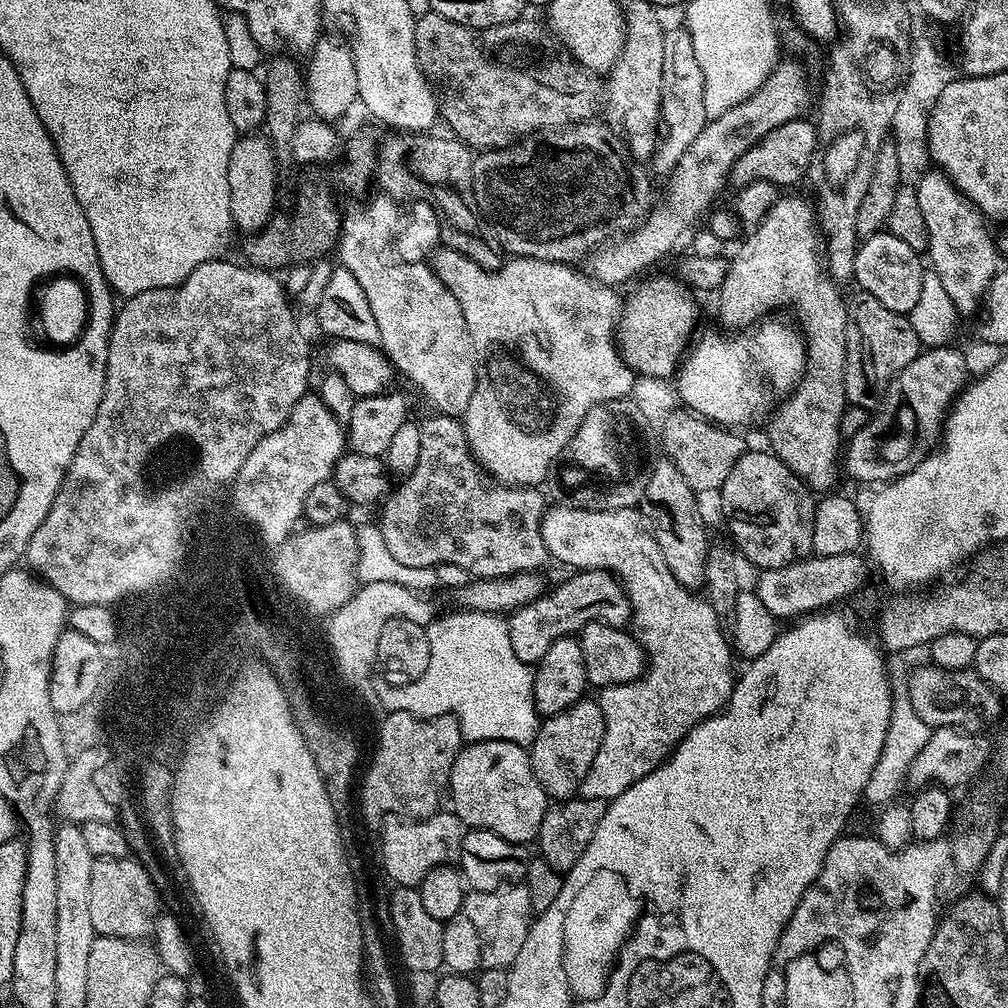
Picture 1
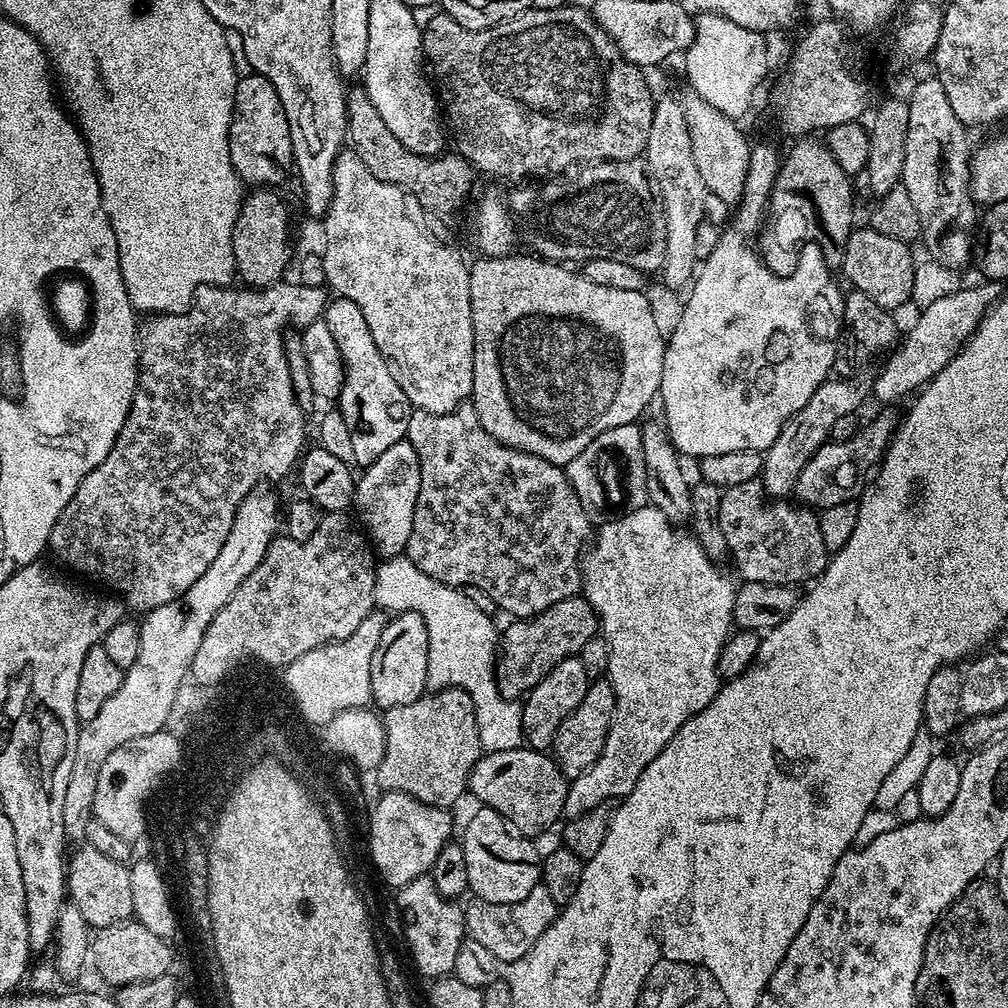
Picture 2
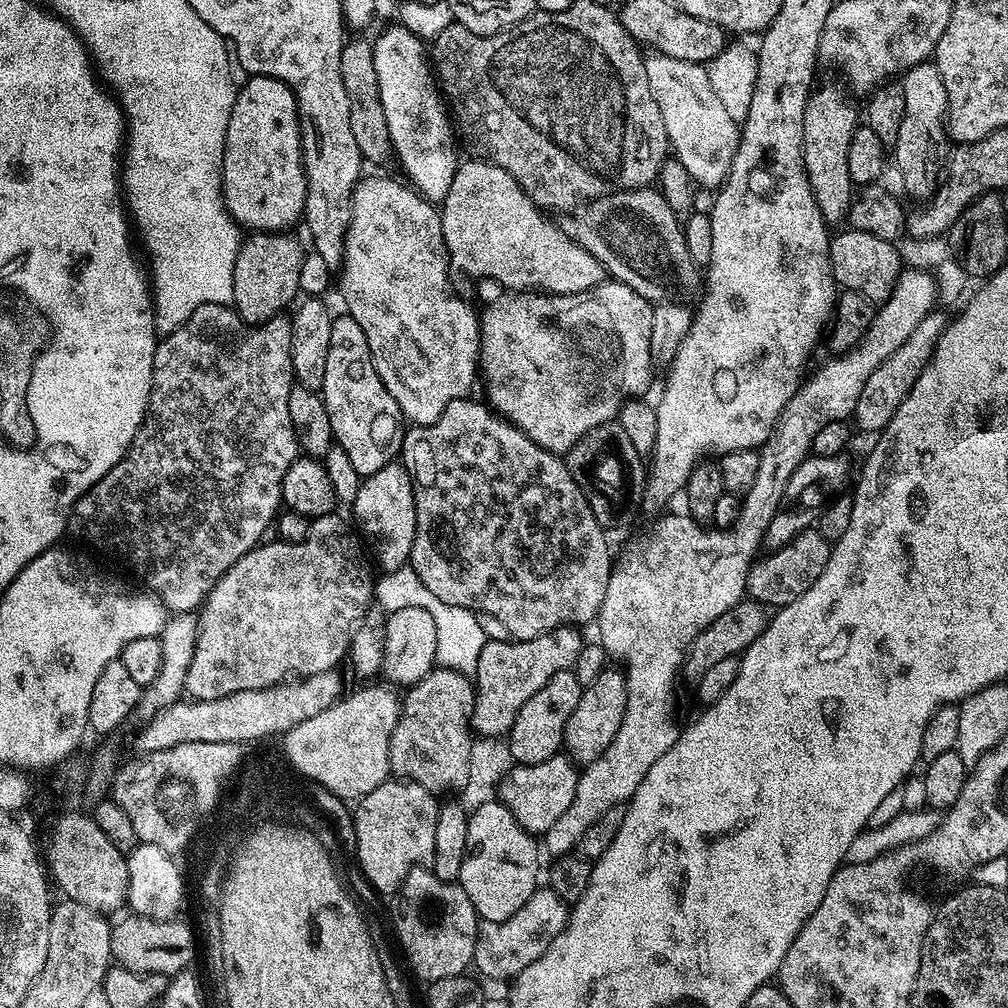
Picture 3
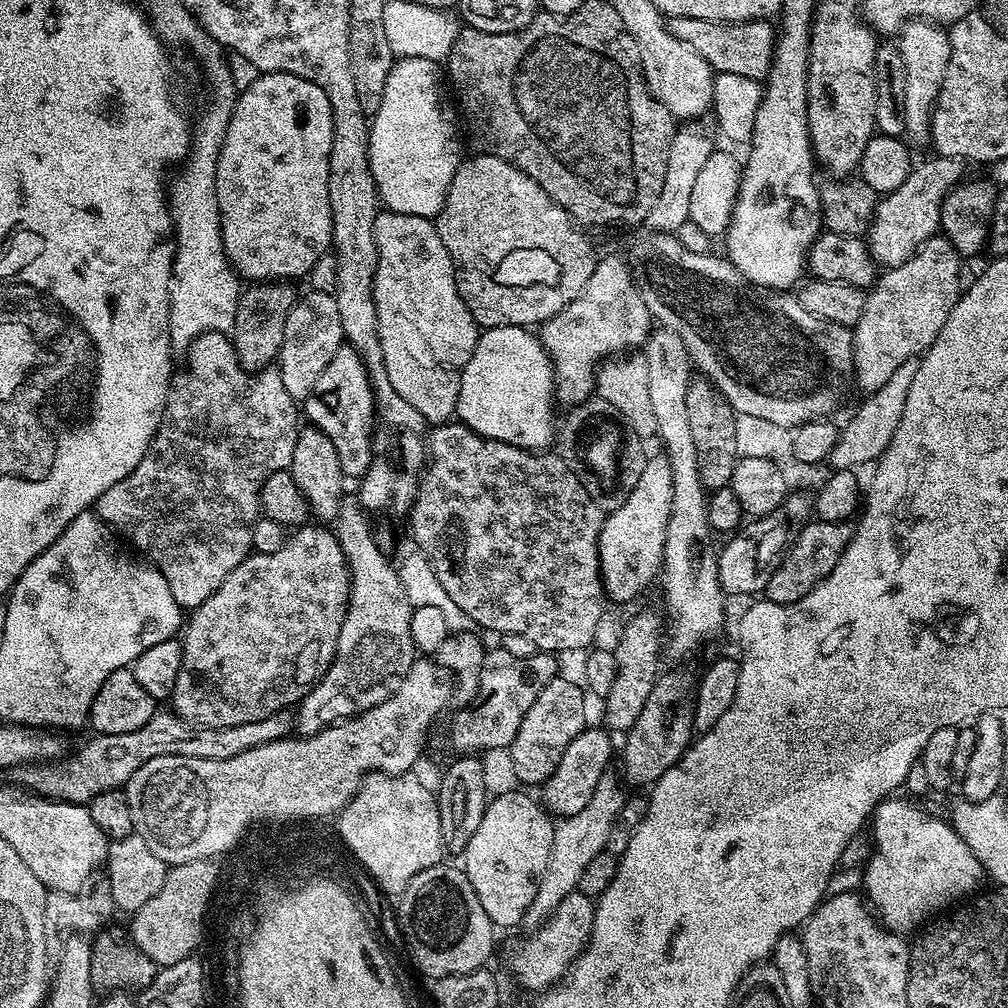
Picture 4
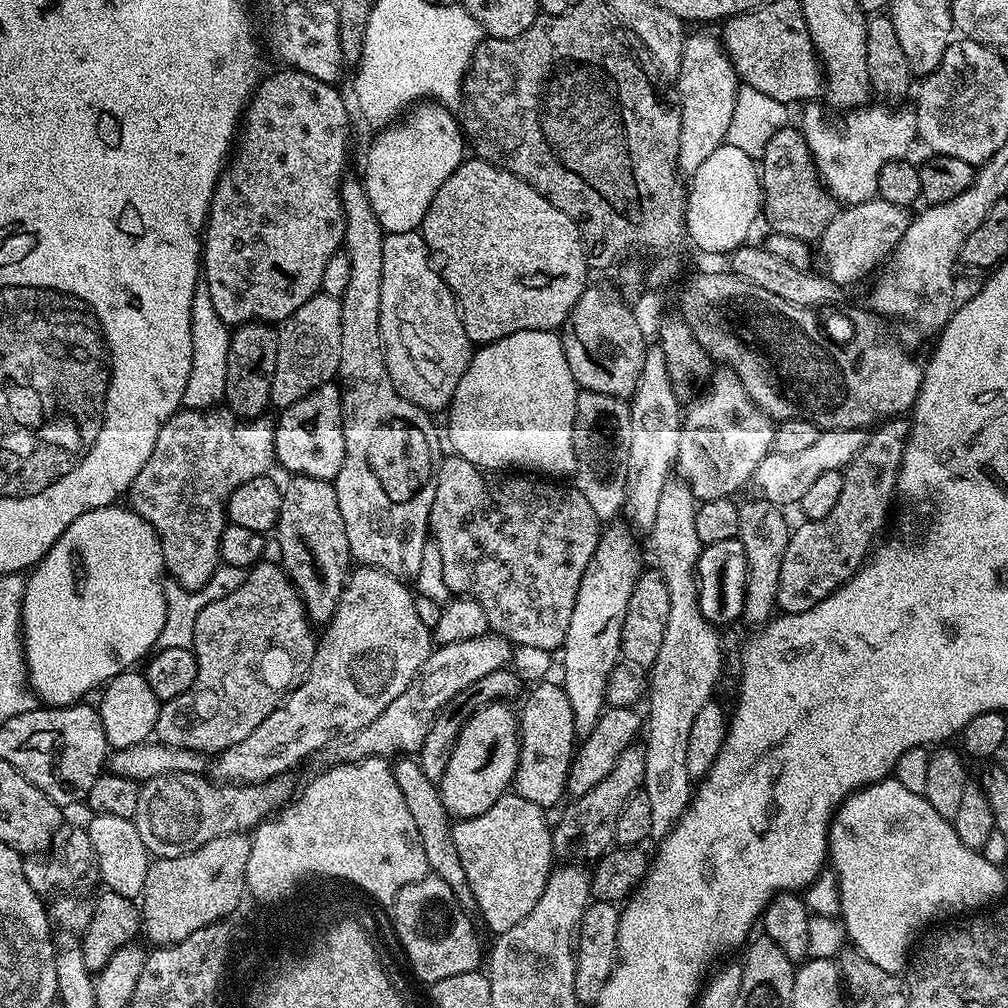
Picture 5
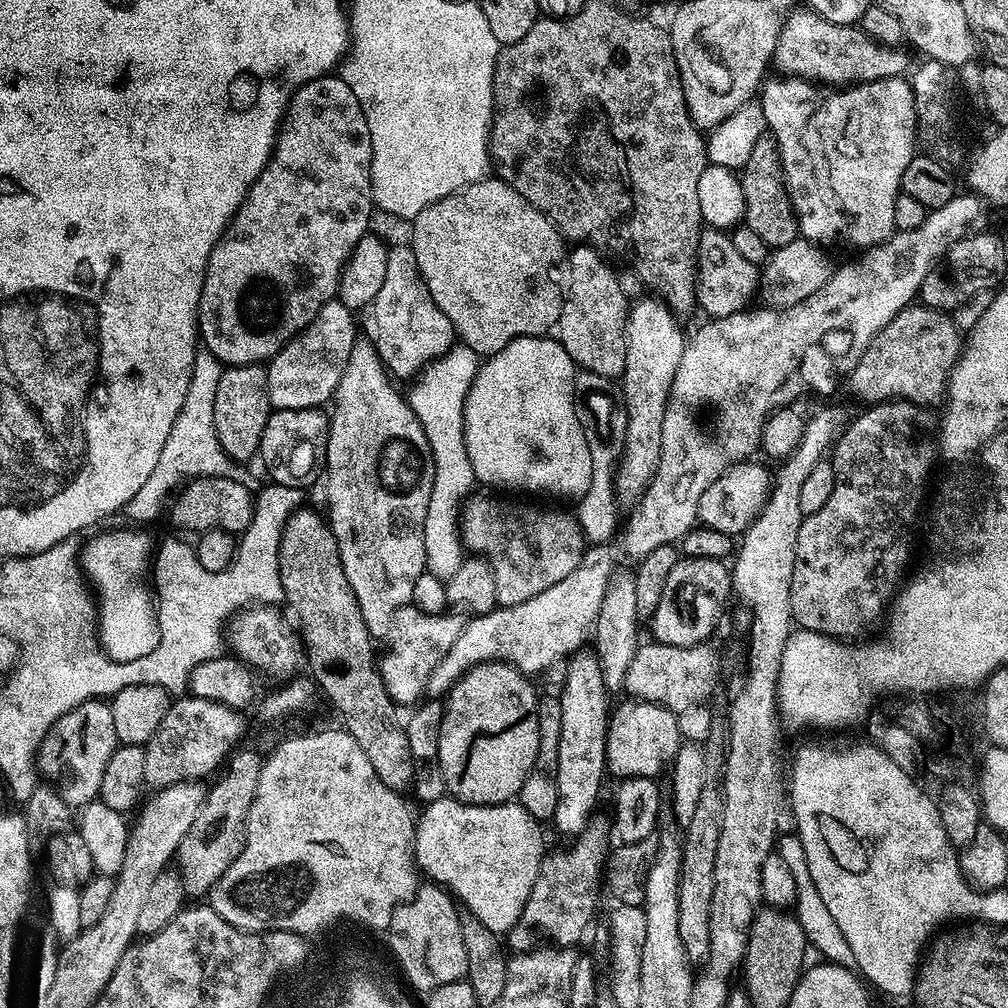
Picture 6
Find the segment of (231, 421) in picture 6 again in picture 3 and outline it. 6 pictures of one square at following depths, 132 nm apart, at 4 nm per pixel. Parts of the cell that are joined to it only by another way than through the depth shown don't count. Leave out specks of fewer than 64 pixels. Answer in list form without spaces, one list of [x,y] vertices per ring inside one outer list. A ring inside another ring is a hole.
[[[256,234],[253,240],[245,239],[240,245],[240,252],[234,262],[234,294],[231,307],[235,308],[240,319],[249,326],[263,326],[275,316],[281,315],[288,303],[291,305],[297,299],[300,287],[298,286],[298,273],[302,267],[302,258],[305,249],[300,248],[296,240],[291,240],[288,234]]]

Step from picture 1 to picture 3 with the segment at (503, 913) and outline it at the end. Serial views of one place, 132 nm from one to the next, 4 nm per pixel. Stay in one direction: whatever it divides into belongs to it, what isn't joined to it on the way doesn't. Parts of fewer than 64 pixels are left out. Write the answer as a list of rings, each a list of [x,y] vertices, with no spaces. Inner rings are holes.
[[[551,886],[541,887],[529,898],[526,906],[518,910],[518,914],[506,918],[506,922],[485,923],[481,927],[476,940],[475,971],[492,980],[511,981],[519,972],[526,970],[526,966],[542,958],[554,938],[558,938],[558,934],[568,927],[569,915],[570,908],[564,899]]]

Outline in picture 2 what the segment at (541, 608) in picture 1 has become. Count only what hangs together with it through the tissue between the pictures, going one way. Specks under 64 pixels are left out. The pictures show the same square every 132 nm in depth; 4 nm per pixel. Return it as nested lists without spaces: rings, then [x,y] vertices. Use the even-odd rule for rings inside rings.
[[[580,594],[554,602],[554,606],[542,610],[542,614],[516,618],[511,623],[502,632],[502,667],[498,672],[500,691],[509,698],[523,697],[535,684],[542,682],[558,662],[580,653],[582,646],[598,632],[596,610]]]

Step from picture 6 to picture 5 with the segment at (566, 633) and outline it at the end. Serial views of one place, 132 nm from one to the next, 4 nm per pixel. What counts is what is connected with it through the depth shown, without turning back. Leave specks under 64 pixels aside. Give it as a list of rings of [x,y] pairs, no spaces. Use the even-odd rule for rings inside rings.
[[[487,634],[450,645],[439,645],[430,654],[430,658],[426,658],[420,675],[414,678],[414,682],[410,682],[410,686],[406,686],[406,690],[402,694],[398,694],[398,698],[394,698],[394,702],[390,702],[390,706],[386,706],[386,710],[382,710],[382,714],[378,714],[378,718],[374,718],[374,722],[370,722],[370,726],[355,732],[343,745],[343,747],[345,746],[343,759],[345,761],[365,760],[367,756],[396,758],[401,754],[419,753],[422,742],[426,742],[426,734],[430,734],[430,726],[434,726],[434,718],[440,713],[440,710],[446,707],[457,694],[474,686],[474,682],[478,682],[478,678],[486,678],[486,674],[494,674],[507,669],[513,659],[513,649],[513,645],[509,641],[497,634]]]

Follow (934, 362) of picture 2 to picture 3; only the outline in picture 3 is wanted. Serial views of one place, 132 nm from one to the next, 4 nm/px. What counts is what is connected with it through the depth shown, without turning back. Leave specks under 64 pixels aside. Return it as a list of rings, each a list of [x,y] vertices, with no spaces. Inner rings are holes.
[[[933,314],[922,318],[922,322],[918,322],[918,327],[914,329],[914,334],[910,334],[910,338],[906,338],[906,342],[902,342],[902,346],[898,346],[898,350],[894,350],[894,354],[890,354],[890,358],[886,358],[886,362],[882,362],[882,366],[878,366],[874,374],[870,374],[870,378],[866,378],[866,386],[862,386],[862,394],[854,413],[857,429],[860,427],[864,432],[879,434],[896,417],[898,406],[910,394],[914,382],[918,382],[918,374],[922,374],[932,351],[936,349],[936,339],[942,331],[938,316]]]

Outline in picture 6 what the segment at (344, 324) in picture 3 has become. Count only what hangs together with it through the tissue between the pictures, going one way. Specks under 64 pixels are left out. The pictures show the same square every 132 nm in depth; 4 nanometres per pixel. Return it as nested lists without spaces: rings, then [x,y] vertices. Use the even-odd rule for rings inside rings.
[[[282,408],[268,417],[258,456],[264,459],[275,483],[303,489],[304,484],[314,483],[319,476],[321,479],[326,464],[330,427],[329,417],[322,413],[320,408]]]

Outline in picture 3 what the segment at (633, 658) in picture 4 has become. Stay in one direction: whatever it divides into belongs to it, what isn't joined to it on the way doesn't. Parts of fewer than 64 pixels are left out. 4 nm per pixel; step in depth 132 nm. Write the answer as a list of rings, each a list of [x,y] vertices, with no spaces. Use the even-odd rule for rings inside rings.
[[[612,666],[605,667],[594,682],[585,687],[582,698],[578,698],[578,707],[570,716],[564,731],[564,748],[579,765],[593,764],[614,742],[614,734],[618,734],[618,726],[622,726],[622,716],[626,714],[626,700],[628,698],[628,678],[623,671],[620,672]]]

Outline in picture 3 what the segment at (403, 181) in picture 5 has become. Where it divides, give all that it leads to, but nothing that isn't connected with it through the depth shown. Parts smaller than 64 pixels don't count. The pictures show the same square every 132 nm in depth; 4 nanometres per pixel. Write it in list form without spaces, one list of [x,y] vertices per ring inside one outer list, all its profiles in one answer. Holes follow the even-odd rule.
[[[394,26],[386,29],[380,37],[375,37],[372,49],[374,50],[374,70],[378,73],[376,81],[378,90],[382,94],[382,110],[386,110],[386,126],[390,130],[391,151],[396,152],[405,174],[409,176],[407,179],[416,192],[426,200],[443,202],[458,167],[458,159],[456,160],[458,140],[454,135],[454,124],[450,119],[445,97],[438,87],[434,68],[426,51],[425,41],[404,27]]]

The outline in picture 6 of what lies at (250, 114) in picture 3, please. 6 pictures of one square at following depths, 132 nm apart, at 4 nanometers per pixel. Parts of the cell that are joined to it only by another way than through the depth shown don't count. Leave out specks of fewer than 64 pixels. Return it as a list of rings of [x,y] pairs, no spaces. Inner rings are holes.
[[[329,74],[320,76],[317,80],[308,80],[299,88],[288,109],[284,111],[284,118],[278,125],[276,133],[276,147],[272,150],[272,157],[268,165],[258,174],[254,186],[244,195],[240,209],[233,216],[231,224],[224,229],[224,235],[208,255],[206,274],[202,282],[200,295],[200,314],[198,317],[198,336],[203,347],[213,352],[220,359],[221,365],[234,364],[264,364],[271,360],[282,346],[286,346],[304,329],[322,310],[326,302],[337,299],[340,291],[340,275],[354,250],[356,243],[369,231],[368,223],[372,220],[374,205],[372,203],[372,147],[370,146],[370,126],[366,126],[366,114],[362,114],[362,106],[358,98],[354,98],[354,90],[346,86],[346,82],[339,75]]]

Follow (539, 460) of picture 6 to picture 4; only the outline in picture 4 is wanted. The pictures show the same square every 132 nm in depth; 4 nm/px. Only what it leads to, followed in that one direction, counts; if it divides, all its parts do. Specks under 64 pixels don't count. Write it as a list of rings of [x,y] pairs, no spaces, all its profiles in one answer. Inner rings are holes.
[[[498,326],[497,328],[485,328],[481,331],[478,342],[474,346],[474,354],[470,354],[470,362],[466,362],[462,382],[458,390],[458,402],[456,403],[456,416],[459,423],[465,424],[471,432],[484,437],[485,440],[497,440],[503,444],[513,444],[516,448],[525,450],[544,450],[553,443],[554,432],[552,434],[552,404],[554,405],[554,381],[552,379],[552,360],[548,357],[548,352],[541,346],[539,339],[532,336],[527,327],[524,326]]]

